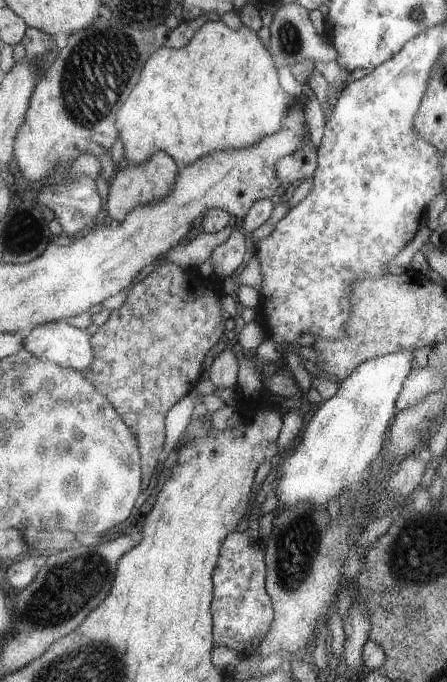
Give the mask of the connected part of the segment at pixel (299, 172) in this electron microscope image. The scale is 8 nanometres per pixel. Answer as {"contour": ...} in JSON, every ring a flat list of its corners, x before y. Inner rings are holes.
{"contour":[[303,136,302,145,299,145,298,149,278,158,274,171,279,182,284,182,288,186,293,180,312,177,316,167,316,156,316,147,311,143,309,136]]}

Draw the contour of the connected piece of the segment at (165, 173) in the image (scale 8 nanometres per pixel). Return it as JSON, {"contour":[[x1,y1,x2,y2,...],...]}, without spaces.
{"contour":[[157,152,142,165,128,164,123,170,115,171,108,184,107,219,120,223,136,206,149,205,166,197,177,178,177,164,165,152]]}

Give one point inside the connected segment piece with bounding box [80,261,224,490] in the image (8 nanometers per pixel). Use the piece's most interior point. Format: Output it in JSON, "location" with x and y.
{"location":[147,354]}

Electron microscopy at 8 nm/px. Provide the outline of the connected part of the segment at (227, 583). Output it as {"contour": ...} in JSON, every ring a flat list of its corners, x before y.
{"contour":[[247,532,227,534,212,574,214,590,210,613,213,618,213,643,231,647,244,656,255,653,274,618,273,603,265,589,265,556,257,544,259,542,253,542]]}

